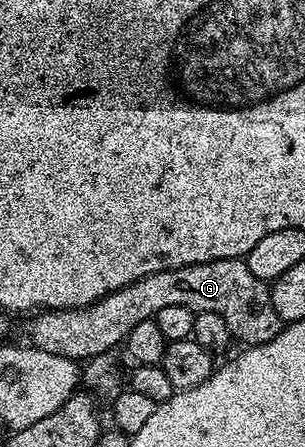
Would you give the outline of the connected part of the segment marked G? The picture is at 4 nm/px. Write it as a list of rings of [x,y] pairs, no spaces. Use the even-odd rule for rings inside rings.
[[[230,257],[176,269],[162,269],[105,295],[100,301],[80,305],[77,309],[36,312],[30,318],[29,341],[34,348],[83,363],[102,353],[112,352],[116,348],[114,345],[122,346],[129,331],[133,331],[137,323],[152,320],[161,307],[189,307],[196,314],[213,311],[213,315],[221,315],[221,319],[225,319],[225,327],[229,327],[232,338],[236,342],[244,341],[242,344],[247,347],[272,341],[281,328],[268,282],[257,279],[257,275],[249,271],[246,260]]]

